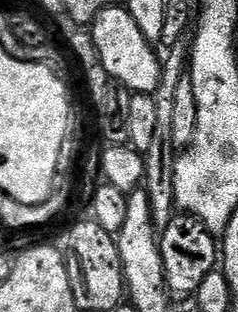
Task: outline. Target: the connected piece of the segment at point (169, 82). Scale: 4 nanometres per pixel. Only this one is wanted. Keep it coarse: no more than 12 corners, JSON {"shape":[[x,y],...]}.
{"shape":[[191,44],[165,52],[153,94],[157,120],[144,152],[144,190],[159,229],[176,214],[172,108]]}

